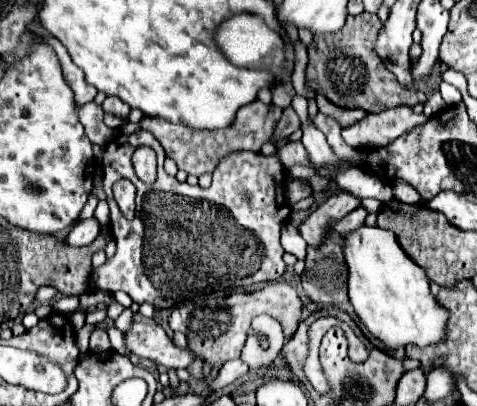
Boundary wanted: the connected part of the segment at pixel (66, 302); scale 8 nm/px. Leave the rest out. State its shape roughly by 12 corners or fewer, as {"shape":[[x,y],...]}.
{"shape":[[78,296],[54,300],[54,312],[72,314],[78,308]]}

